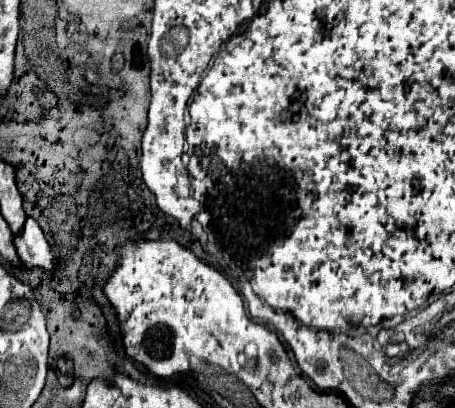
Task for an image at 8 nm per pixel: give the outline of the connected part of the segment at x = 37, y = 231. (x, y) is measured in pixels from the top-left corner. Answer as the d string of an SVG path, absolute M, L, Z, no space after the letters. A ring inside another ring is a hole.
M26 217L22 233L14 235L14 245L16 245L18 257L22 259L24 267L28 267L28 269L38 267L48 275L56 269L54 253L50 251L50 245L48 245L40 225L36 223L36 219Z

